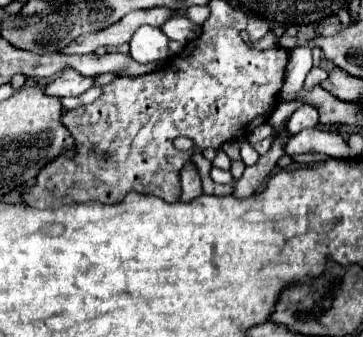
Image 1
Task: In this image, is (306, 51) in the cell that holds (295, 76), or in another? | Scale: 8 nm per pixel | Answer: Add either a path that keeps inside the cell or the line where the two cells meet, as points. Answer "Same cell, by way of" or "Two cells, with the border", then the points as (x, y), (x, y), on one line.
Same cell, by way of (301, 64)

